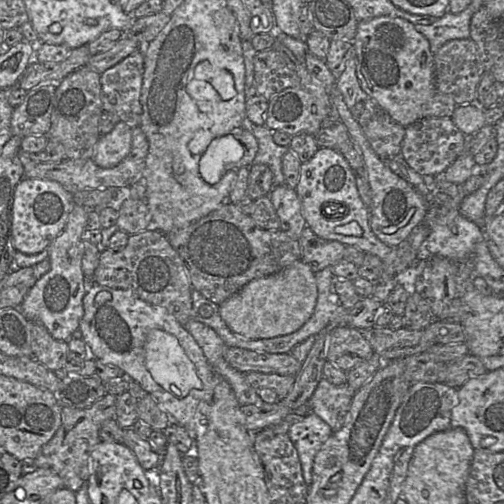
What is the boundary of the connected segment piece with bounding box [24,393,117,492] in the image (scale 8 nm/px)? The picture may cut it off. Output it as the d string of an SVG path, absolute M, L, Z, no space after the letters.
M106 393L90 407L76 409L63 406L61 410L61 425L47 442L40 454L32 462L24 463L25 472L34 471L37 468L50 468L55 471L63 481L63 486L73 492L78 491L82 484L89 479L91 469L90 453L101 441L99 430L102 423L116 417L117 395Z

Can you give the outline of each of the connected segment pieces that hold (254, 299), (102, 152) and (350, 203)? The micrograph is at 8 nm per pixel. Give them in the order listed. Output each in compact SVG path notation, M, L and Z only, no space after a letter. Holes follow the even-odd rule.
M298 260L274 274L254 279L219 305L219 314L236 335L248 339L268 339L291 334L311 317L317 300L315 274Z
M120 121L108 134L100 136L92 159L102 168L112 168L130 153L131 146L132 128Z
M319 148L313 157L300 166L299 180L294 189L302 207L306 227L324 240L338 241L355 246L365 253L373 254L383 260L392 247L380 241L369 226L369 210L362 202L354 174L344 156L333 148ZM339 203L346 207L346 213L337 216L326 216L324 206Z

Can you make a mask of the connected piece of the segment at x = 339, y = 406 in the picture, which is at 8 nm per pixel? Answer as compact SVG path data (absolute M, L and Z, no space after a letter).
M323 377L307 405L311 412L318 415L326 422L333 431L339 430L338 414L343 410L348 410L347 397L352 399L356 391L351 389L348 384L336 386Z

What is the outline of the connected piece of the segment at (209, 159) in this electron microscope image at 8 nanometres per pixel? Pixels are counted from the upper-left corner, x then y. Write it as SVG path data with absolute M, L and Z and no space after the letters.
M233 134L215 138L199 161L199 174L209 185L216 184L226 172L226 165L243 156L243 147Z

